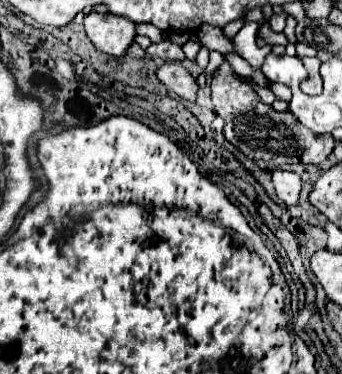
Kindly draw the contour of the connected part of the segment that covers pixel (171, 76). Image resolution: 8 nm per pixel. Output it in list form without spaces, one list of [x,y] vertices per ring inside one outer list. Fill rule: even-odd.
[[[165,63],[163,67],[157,69],[157,77],[171,93],[179,95],[181,99],[187,99],[187,101],[197,99],[199,87],[191,77],[191,73],[181,63]]]

